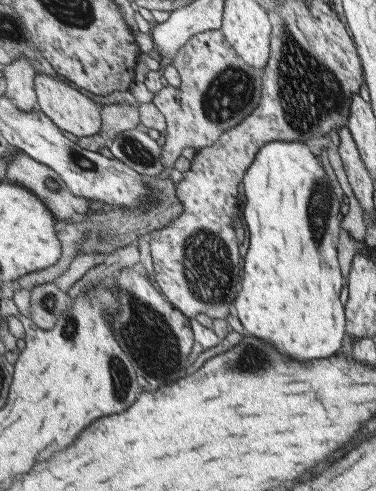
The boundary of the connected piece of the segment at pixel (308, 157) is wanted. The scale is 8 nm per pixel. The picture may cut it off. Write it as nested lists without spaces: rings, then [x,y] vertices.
[[[297,141],[270,142],[261,149],[246,174],[245,182],[242,182],[248,198],[245,220],[250,229],[251,245],[245,264],[243,293],[235,302],[238,314],[251,334],[275,342],[277,350],[285,350],[285,354],[293,354],[293,358],[301,360],[333,357],[345,338],[345,310],[339,300],[343,274],[337,258],[341,226],[333,224],[333,232],[325,231],[323,244],[319,246],[307,218],[311,198],[335,198],[335,193],[319,157],[313,155],[309,148],[307,144]]]

